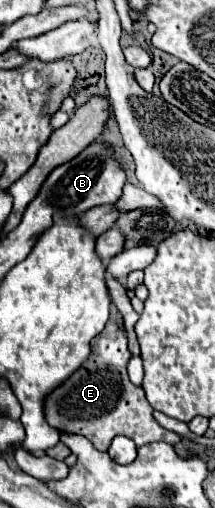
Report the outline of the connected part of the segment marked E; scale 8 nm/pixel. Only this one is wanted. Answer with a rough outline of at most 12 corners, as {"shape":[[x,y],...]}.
{"shape":[[108,321],[90,359],[46,399],[46,421],[108,451],[180,435],[128,379],[124,329]]}

